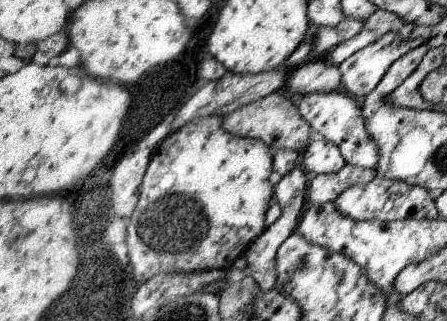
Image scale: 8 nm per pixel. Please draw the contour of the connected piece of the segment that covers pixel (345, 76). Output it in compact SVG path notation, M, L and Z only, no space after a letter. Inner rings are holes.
M386 32L386 34L380 36L376 42L370 42L368 46L362 46L360 50L356 50L352 56L346 58L346 60L338 65L342 90L358 101L365 100L366 96L374 90L378 82L382 80L384 74L388 71L388 68L390 68L398 58L402 58L402 56L408 54L410 50L416 49L423 43L425 43L425 41L422 38L408 40L402 38L402 36L396 34L396 32Z

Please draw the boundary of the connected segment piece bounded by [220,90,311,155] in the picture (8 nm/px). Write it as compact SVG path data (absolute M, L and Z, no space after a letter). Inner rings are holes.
M282 90L270 93L266 97L259 98L242 108L236 108L233 112L220 118L221 126L233 136L252 138L271 145L276 150L294 150L302 155L310 143L310 126L302 120L298 114L298 108L292 104L290 98L282 94Z

